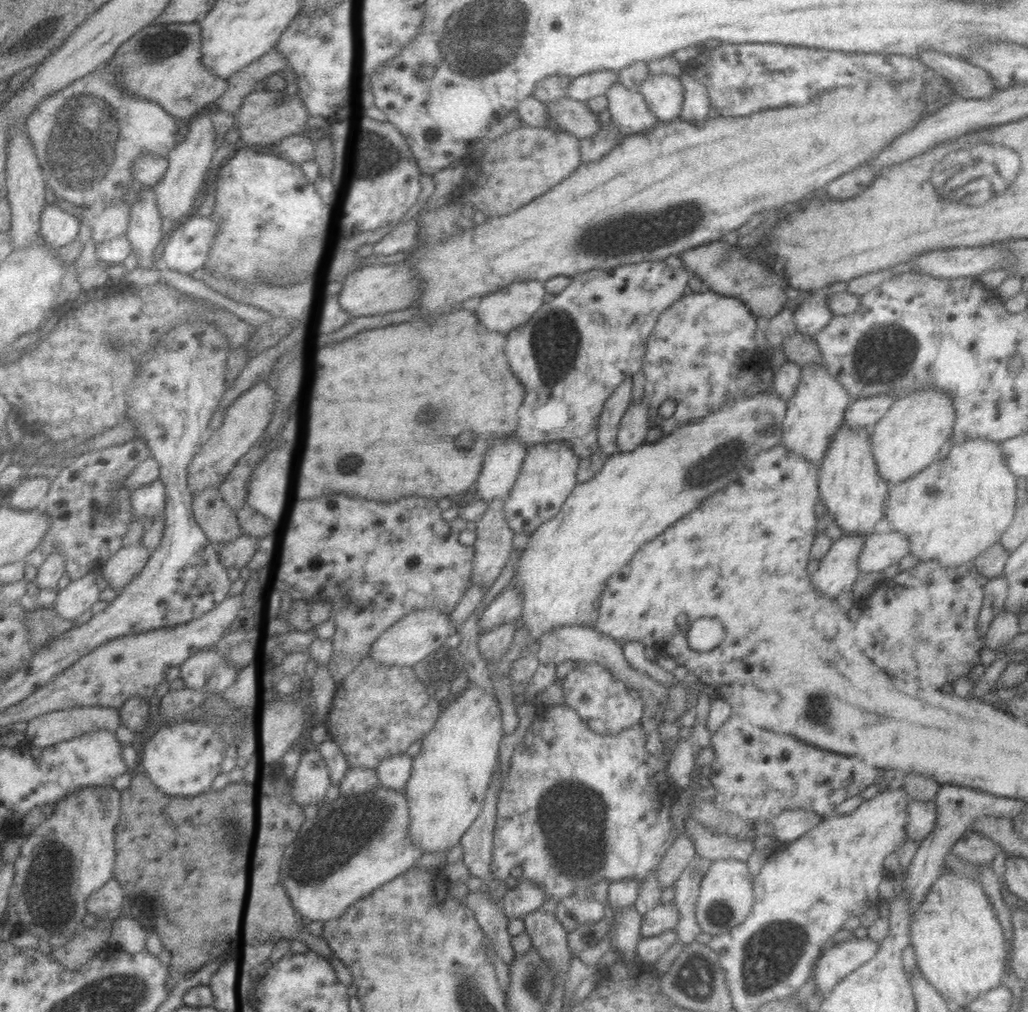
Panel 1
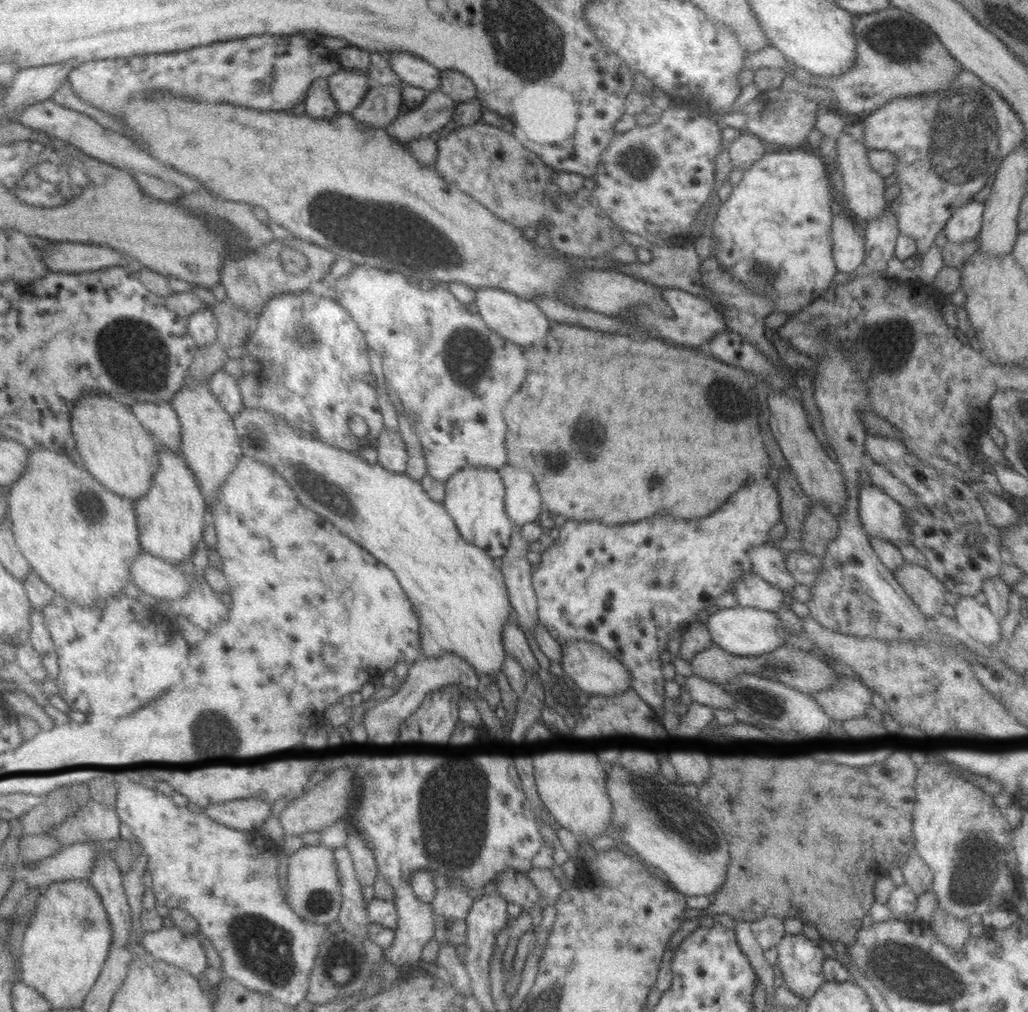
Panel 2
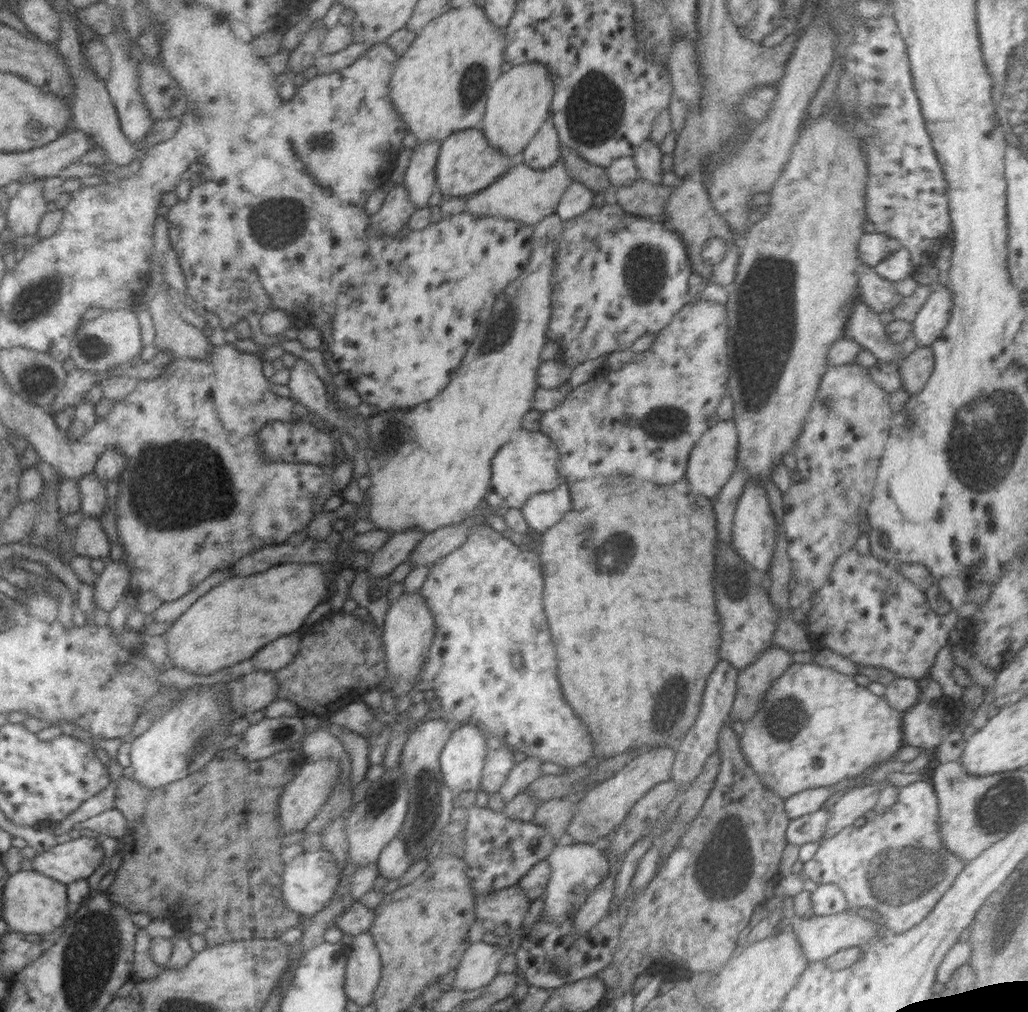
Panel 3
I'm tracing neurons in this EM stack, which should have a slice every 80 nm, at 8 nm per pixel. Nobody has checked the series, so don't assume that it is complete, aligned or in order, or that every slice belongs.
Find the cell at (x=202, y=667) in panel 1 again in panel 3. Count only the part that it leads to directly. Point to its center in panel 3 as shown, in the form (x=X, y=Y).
(x=392, y=862)

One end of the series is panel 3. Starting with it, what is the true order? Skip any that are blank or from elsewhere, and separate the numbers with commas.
3, 2, 1

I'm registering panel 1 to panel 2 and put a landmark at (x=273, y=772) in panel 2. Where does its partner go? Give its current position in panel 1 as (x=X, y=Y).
(x=764, y=783)

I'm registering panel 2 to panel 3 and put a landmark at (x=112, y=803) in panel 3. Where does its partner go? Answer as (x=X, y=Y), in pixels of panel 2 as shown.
(x=744, y=920)

